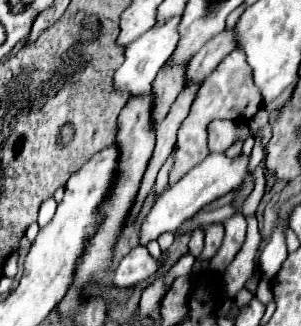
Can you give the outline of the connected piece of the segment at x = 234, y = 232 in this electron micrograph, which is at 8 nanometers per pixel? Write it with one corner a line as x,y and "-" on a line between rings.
237,214
225,220
225,240
219,248
219,252
211,258
211,270
213,272
225,272
227,264
235,258
235,254
239,252
243,240
245,240
245,232
247,232
247,220
245,216

